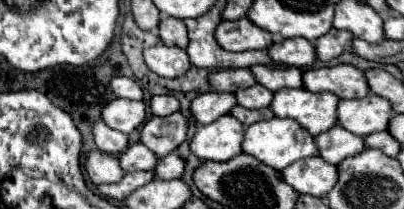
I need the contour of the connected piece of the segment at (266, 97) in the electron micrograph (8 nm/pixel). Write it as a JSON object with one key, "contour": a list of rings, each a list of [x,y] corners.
{"contour":[[[255,84],[251,88],[245,88],[245,90],[237,90],[235,92],[235,98],[237,98],[237,104],[243,106],[243,108],[249,108],[249,110],[259,110],[259,108],[265,108],[271,104],[271,98],[273,94],[269,90],[265,90],[263,86]]]}

